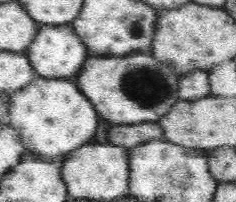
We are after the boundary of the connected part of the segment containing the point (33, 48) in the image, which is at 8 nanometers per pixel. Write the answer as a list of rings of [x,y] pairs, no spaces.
[[[65,25],[43,27],[24,51],[41,77],[69,79],[79,73],[87,59],[87,46]]]

